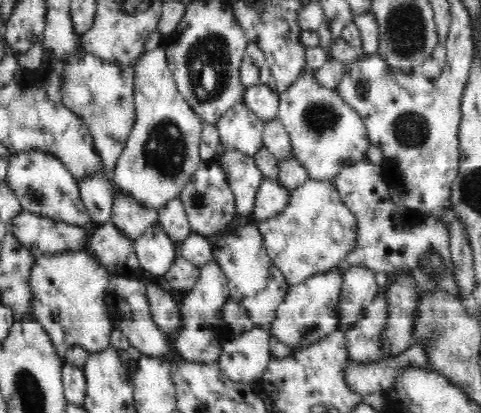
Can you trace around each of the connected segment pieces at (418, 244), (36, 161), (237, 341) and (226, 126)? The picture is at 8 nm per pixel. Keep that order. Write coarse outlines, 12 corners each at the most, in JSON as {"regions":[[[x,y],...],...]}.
{"regions":[[[368,160],[332,181],[357,224],[336,270],[456,296],[448,219],[397,207]],[[15,152],[6,184],[23,211],[53,223],[93,222],[67,165]],[[270,331],[227,333],[219,369],[259,382],[272,358]],[[243,101],[215,125],[222,149],[253,157],[265,123]]]}

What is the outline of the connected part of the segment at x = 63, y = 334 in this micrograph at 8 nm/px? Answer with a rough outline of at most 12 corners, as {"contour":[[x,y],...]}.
{"contour":[[88,250],[42,255],[32,314],[62,363],[111,346],[110,277]]}

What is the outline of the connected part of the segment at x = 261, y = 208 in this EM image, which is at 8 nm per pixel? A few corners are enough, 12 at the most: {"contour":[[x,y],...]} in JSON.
{"contour":[[264,179],[255,196],[253,221],[284,211],[288,188]]}

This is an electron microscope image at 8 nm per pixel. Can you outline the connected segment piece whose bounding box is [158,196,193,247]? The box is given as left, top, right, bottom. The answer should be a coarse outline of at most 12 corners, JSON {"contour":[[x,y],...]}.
{"contour":[[181,198],[159,212],[161,229],[180,246],[192,228]]}

